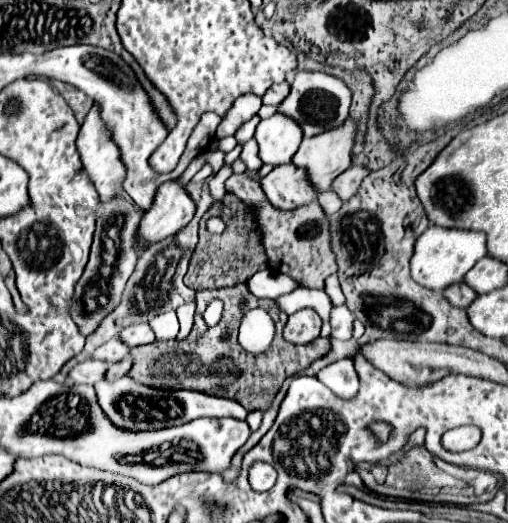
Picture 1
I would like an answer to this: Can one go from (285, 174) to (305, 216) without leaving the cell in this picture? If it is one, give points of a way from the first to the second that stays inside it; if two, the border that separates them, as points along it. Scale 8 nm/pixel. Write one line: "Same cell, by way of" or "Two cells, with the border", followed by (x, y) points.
Two cells, with the border (259, 179), (260, 185), (264, 190), (265, 196), (272, 202), (272, 205), (275, 205), (278, 209), (297, 209), (312, 204), (314, 201), (318, 200)

